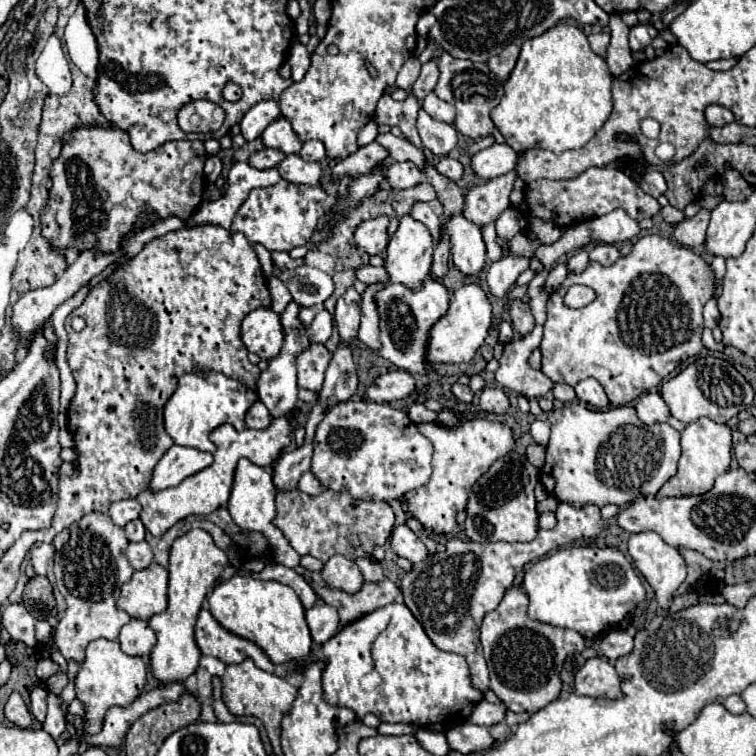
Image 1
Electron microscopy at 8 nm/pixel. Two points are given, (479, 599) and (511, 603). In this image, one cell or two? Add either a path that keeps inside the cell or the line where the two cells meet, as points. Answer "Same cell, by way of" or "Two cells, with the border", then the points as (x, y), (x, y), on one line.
Two cells, with the border (490, 681), (490, 671), (483, 648), (481, 647), (481, 641), (479, 641), (480, 626), (484, 616), (493, 612), (502, 601), (504, 594), (513, 587)

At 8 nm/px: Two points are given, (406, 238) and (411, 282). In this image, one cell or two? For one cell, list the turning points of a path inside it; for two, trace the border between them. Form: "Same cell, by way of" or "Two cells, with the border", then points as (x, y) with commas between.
Same cell, by way of (408, 260)

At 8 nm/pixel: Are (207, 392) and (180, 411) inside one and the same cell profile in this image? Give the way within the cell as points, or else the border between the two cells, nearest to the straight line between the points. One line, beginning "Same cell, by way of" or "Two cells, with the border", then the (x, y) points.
Same cell, by way of (182, 405)

